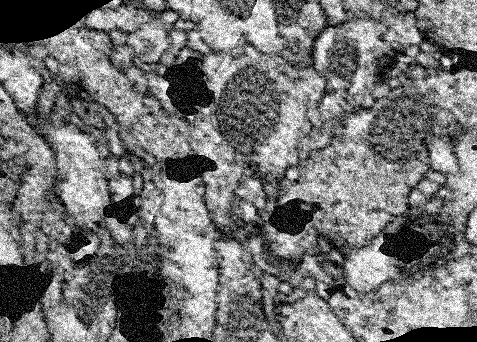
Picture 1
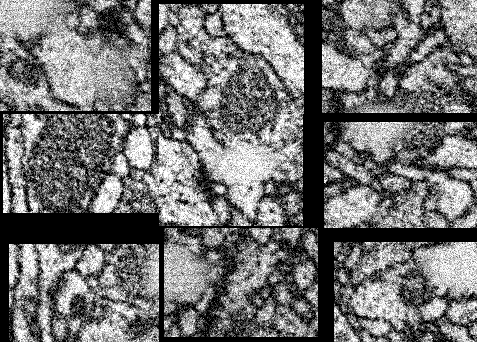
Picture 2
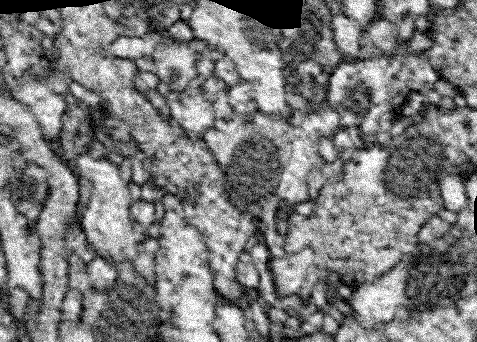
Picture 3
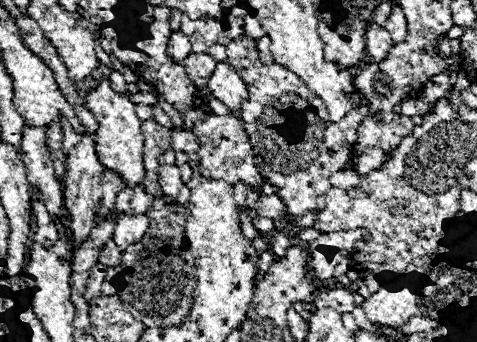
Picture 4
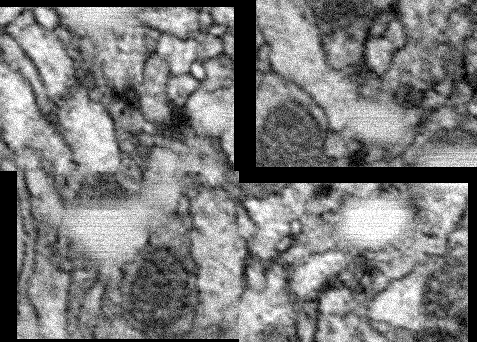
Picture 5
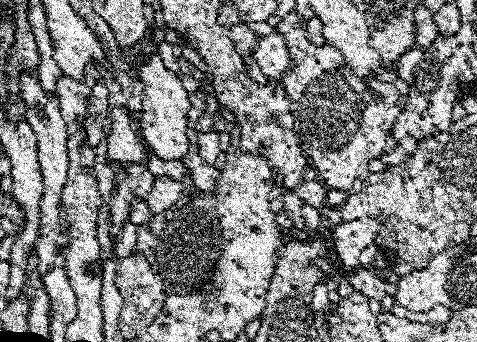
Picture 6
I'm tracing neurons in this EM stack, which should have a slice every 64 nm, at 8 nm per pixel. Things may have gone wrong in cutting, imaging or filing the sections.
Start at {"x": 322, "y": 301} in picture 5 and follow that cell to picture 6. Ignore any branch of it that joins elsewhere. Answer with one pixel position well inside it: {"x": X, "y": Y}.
{"x": 364, "y": 281}

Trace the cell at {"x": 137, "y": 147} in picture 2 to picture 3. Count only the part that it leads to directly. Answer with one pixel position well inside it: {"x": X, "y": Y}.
{"x": 143, "y": 212}

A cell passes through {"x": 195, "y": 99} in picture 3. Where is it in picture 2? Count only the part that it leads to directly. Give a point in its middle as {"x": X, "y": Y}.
{"x": 184, "y": 79}

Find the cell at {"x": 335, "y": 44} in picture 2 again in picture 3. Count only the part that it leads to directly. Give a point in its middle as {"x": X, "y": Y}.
{"x": 249, "y": 33}

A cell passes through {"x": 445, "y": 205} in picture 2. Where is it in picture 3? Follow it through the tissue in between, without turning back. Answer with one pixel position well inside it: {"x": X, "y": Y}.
{"x": 452, "y": 186}

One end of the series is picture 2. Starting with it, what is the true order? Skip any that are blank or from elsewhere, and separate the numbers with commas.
2, 5, 4, 6, 1, 3

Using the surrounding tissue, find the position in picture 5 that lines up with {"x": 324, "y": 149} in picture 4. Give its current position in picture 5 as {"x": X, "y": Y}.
{"x": 325, "y": 158}

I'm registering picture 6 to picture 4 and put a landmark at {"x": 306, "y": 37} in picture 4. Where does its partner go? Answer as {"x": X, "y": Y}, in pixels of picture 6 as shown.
{"x": 354, "y": 20}

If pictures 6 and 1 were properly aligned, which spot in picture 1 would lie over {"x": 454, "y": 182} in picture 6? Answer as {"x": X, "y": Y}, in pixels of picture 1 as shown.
{"x": 385, "y": 157}

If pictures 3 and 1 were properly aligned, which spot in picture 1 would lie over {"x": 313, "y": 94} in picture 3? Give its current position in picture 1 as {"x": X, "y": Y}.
{"x": 299, "y": 59}

